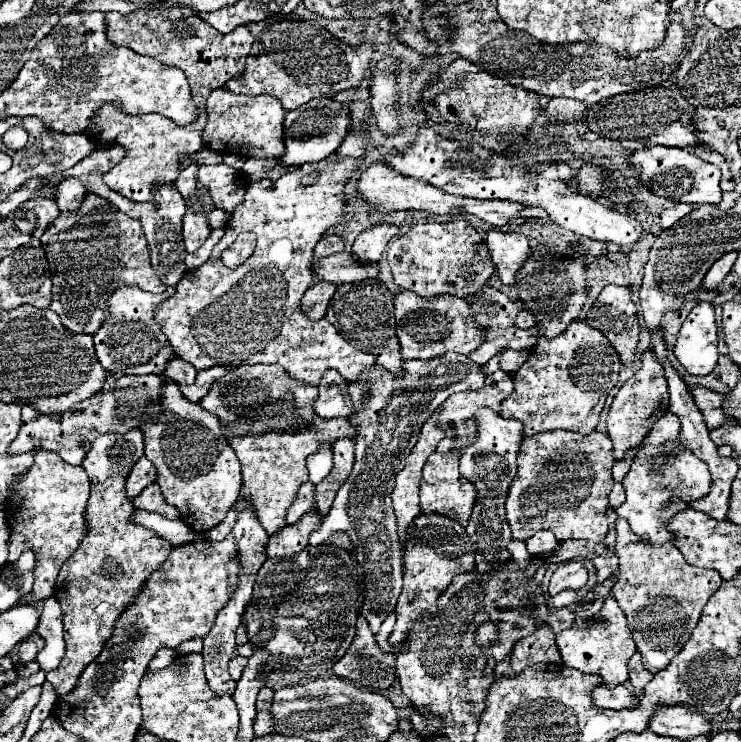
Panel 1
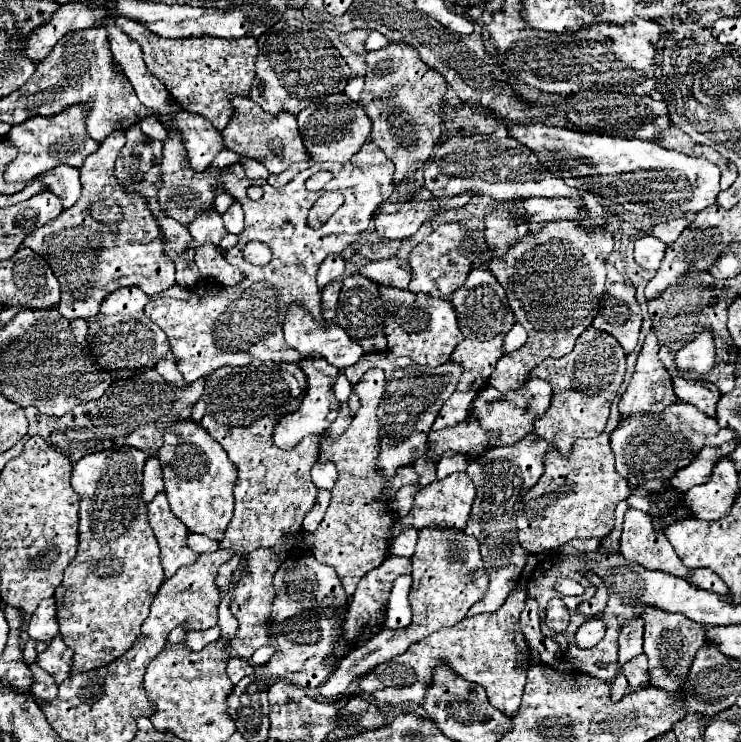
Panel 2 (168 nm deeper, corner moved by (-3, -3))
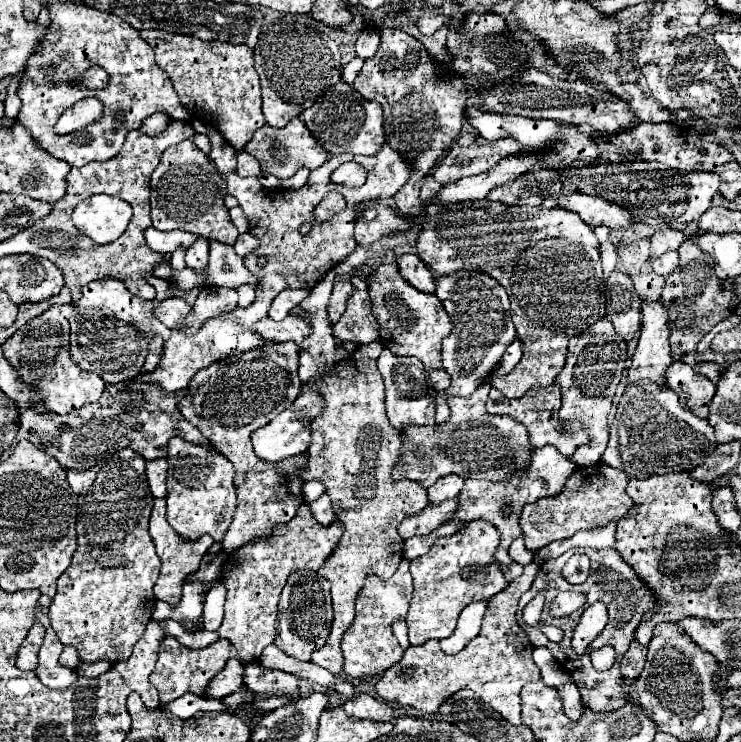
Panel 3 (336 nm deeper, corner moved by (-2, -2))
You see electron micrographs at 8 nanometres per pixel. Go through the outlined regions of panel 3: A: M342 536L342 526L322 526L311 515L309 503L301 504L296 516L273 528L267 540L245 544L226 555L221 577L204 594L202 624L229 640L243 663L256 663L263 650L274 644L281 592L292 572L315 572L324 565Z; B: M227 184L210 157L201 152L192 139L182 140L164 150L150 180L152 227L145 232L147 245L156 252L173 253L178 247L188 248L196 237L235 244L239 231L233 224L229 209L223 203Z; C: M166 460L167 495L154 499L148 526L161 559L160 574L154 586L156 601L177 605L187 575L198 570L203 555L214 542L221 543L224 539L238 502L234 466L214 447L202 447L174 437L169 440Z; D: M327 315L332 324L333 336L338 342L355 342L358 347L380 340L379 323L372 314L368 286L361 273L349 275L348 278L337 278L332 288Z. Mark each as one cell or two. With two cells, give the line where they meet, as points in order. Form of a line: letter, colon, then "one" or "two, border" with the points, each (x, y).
A: two, border (221, 578), (225, 586), (226, 595), (223, 602), (222, 622), (217, 630)
B: two, border (151, 227), (160, 230), (183, 230), (192, 232), (196, 236)
C: two, border (165, 498), (166, 519), (178, 534), (189, 539), (197, 539), (207, 534), (214, 541)
D: two, border (347, 278), (353, 288), (352, 294), (346, 300), (342, 314), (332, 325)

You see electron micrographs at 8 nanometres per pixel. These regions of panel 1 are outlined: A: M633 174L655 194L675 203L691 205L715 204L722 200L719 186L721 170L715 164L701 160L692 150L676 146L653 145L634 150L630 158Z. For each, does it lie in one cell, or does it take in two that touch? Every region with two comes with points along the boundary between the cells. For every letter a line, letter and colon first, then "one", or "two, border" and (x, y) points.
A: one

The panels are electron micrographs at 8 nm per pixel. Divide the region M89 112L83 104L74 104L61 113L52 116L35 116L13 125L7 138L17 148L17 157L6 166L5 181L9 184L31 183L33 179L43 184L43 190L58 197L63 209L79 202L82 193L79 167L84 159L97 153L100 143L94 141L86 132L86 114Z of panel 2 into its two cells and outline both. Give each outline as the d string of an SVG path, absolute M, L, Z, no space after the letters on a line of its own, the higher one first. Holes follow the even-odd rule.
M74 104L61 113L52 116L35 116L13 125L7 138L17 148L17 157L6 166L5 181L9 184L31 183L37 175L60 165L82 167L84 159L97 153L100 143L94 141L86 132L86 114L89 112L83 104Z
M60 165L37 175L35 180L43 184L43 190L50 191L59 198L63 209L68 209L81 198L82 186L79 176L79 168Z

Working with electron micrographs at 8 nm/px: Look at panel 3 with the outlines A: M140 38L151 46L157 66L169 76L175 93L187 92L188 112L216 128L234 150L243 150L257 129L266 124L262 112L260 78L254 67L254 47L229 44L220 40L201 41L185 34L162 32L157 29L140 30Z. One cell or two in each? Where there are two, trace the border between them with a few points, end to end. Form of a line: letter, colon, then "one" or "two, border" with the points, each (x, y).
A: one

